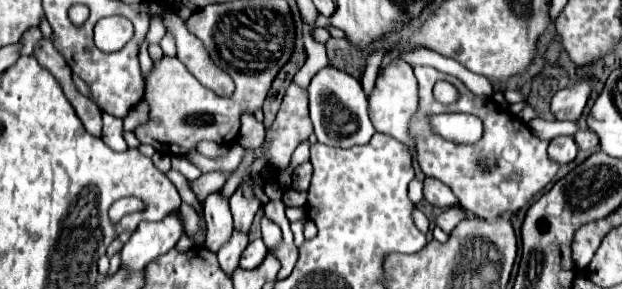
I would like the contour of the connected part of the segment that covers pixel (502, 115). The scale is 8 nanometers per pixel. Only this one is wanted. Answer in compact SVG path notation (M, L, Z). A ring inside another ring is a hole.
M414 66L418 80L418 114L410 122L410 134L414 134L414 158L426 176L442 180L452 188L460 206L474 216L494 220L506 212L518 212L528 200L532 200L558 172L558 164L548 158L548 142L532 136L530 128L514 114L504 112L490 98L474 96L458 78L442 74L430 66ZM438 80L446 80L456 86L460 98L454 104L440 104L434 100L432 88ZM442 112L468 112L484 122L484 136L476 144L456 144L442 140L430 132L430 114Z

